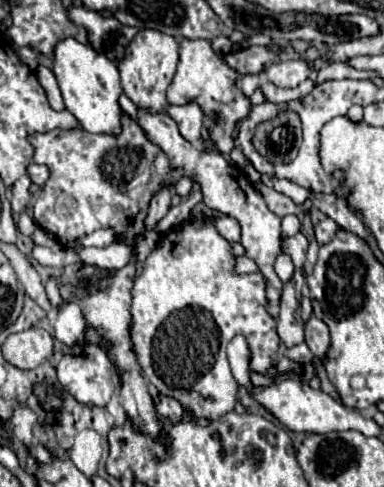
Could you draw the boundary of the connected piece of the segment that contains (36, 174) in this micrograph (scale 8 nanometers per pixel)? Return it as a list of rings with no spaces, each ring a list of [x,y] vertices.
[[[31,164],[27,168],[27,174],[29,174],[31,182],[37,184],[37,186],[43,186],[49,180],[49,168],[43,166],[43,164]]]

